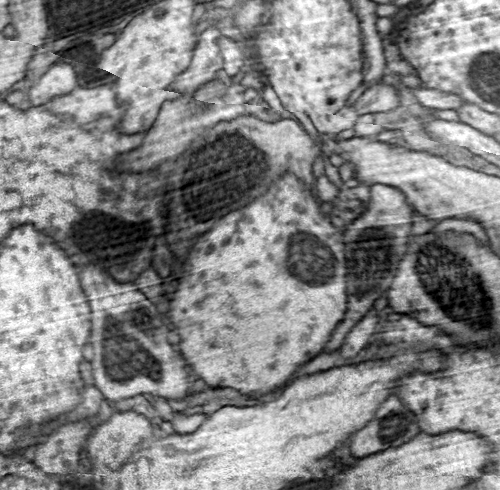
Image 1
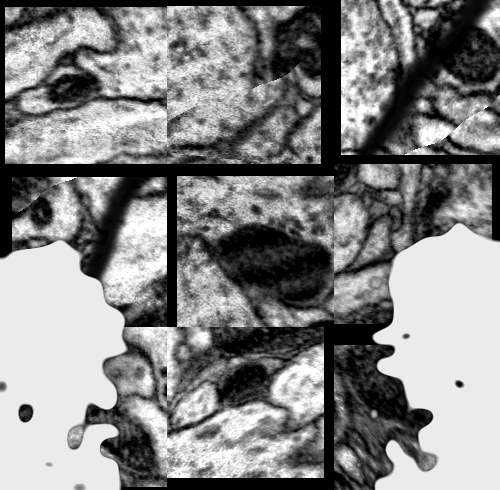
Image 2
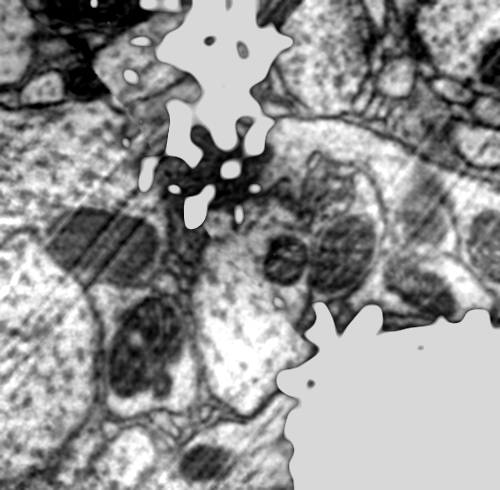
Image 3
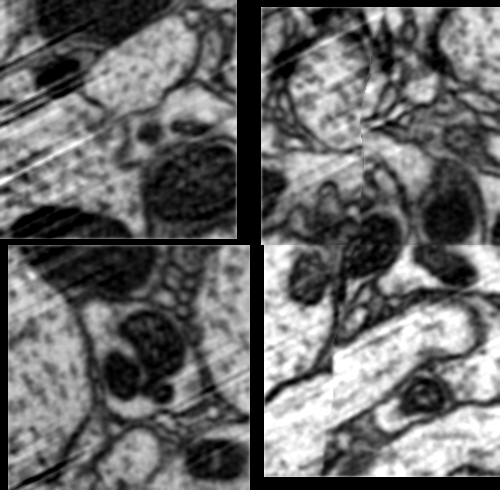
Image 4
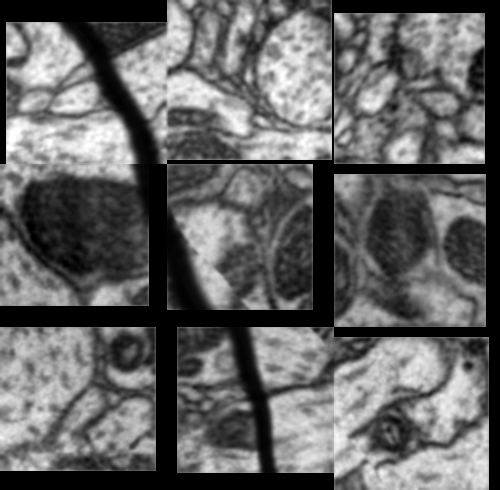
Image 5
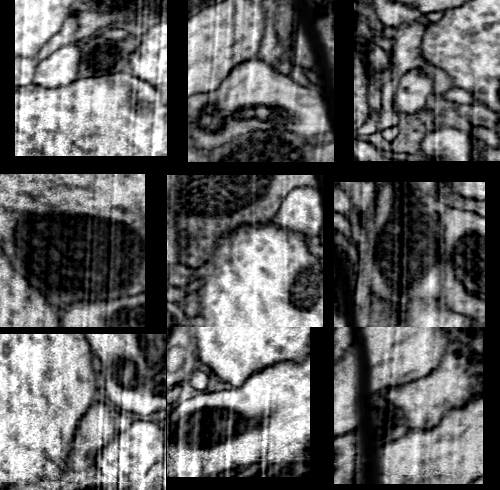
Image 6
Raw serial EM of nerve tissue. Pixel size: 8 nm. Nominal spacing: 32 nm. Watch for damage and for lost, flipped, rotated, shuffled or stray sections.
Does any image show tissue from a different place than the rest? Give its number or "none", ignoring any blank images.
none

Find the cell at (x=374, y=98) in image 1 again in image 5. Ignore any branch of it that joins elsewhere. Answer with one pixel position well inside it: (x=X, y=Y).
(x=378, y=87)

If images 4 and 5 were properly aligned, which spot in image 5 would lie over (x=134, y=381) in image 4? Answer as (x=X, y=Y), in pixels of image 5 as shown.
(x=139, y=353)

